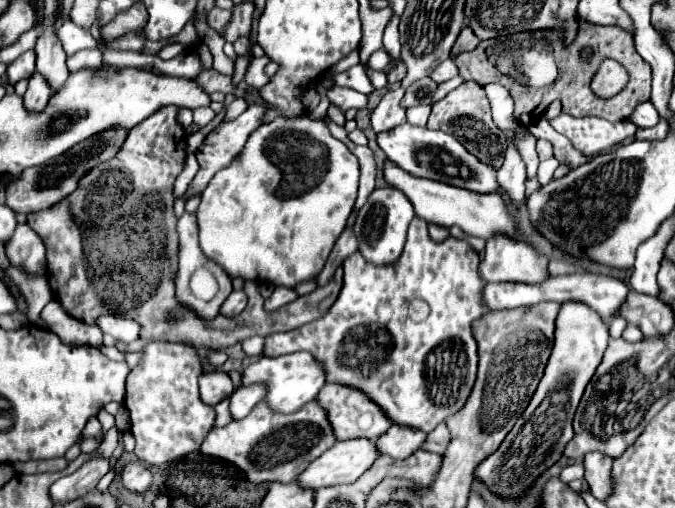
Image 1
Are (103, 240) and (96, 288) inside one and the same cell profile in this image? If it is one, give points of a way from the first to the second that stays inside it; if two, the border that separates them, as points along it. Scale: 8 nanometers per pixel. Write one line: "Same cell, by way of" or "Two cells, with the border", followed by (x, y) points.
Same cell, by way of (101, 284)

